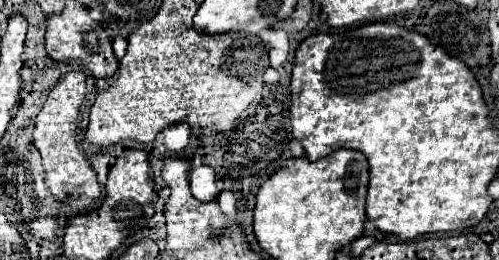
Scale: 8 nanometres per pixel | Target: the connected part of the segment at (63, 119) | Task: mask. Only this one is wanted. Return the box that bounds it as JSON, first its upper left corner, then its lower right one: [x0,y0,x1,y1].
[33,71,101,209]

